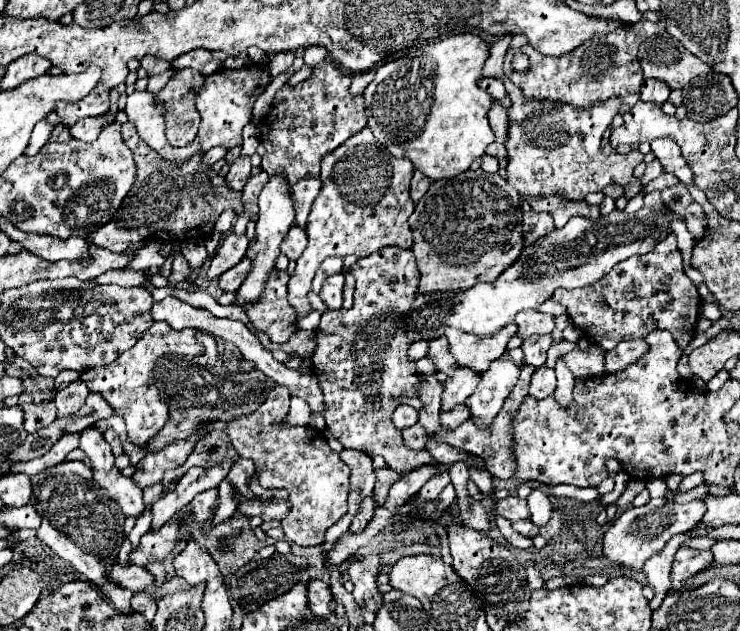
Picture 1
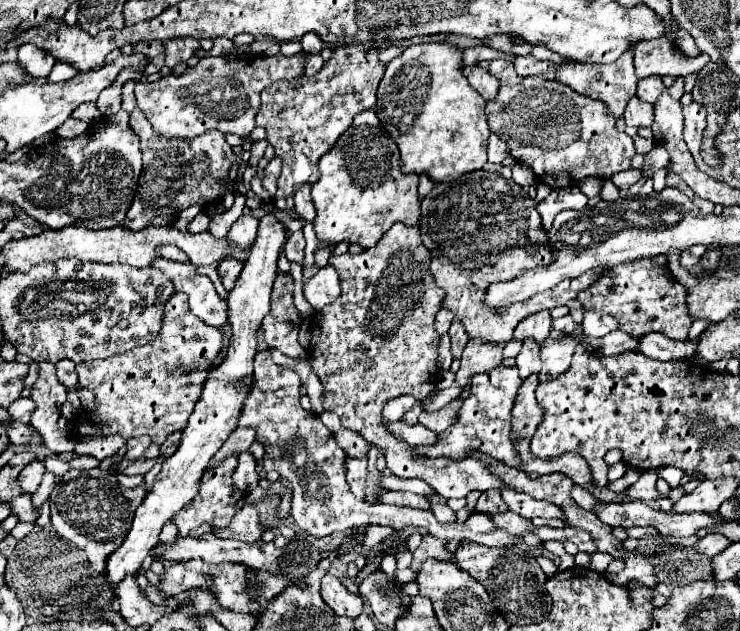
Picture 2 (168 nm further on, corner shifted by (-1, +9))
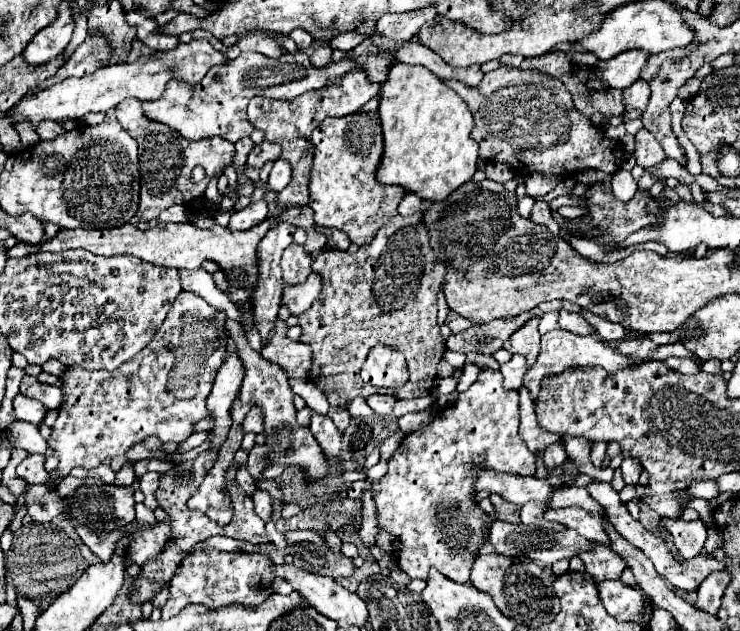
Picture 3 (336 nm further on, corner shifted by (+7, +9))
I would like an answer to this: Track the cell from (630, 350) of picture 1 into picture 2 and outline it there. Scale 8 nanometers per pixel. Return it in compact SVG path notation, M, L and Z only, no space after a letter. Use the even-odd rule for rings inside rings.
M648 333L640 341L640 351L658 361L686 361L696 355L696 343L692 341L670 341L662 333Z

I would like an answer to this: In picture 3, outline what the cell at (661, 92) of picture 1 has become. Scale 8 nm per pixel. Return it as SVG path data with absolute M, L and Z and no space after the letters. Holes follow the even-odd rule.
M638 79L634 81L634 85L626 87L622 93L624 93L626 109L644 109L650 99L650 85L644 79Z

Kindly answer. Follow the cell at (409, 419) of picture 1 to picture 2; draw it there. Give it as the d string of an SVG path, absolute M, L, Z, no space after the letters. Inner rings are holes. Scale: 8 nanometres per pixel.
M400 395L400 397L394 397L388 401L388 405L384 405L382 409L382 417L384 419L390 419L390 421L400 421L402 415L406 413L406 409L410 409L414 405L414 397L410 395Z

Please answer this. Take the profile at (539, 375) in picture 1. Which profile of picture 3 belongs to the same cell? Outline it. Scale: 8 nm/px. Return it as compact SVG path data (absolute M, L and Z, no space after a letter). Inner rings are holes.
M548 331L546 335L542 335L542 349L540 349L540 355L536 359L536 363L528 369L526 377L524 377L524 385L530 389L532 397L536 399L538 395L538 389L542 385L542 381L550 375L558 375L566 369L572 369L572 367L604 367L606 371L618 371L626 365L636 365L640 361L636 359L628 359L628 357L622 357L620 353L616 353L614 347L602 343L600 339L596 339L594 335L576 335L576 333L570 333L570 331Z

